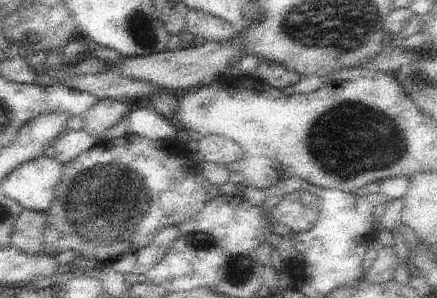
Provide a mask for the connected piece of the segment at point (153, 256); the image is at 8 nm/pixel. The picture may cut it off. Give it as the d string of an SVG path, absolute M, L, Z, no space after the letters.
M168 226L166 229L162 229L146 247L138 249L136 253L137 262L132 273L146 275L151 267L158 265L172 247L178 234L179 229L176 226Z

